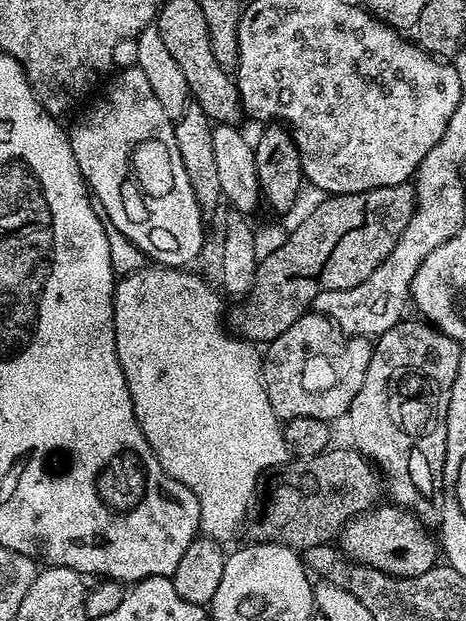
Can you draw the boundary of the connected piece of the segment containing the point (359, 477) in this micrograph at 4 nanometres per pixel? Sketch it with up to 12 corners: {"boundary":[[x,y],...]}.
{"boundary":[[354,448],[295,458],[252,539],[302,552],[380,501]]}

